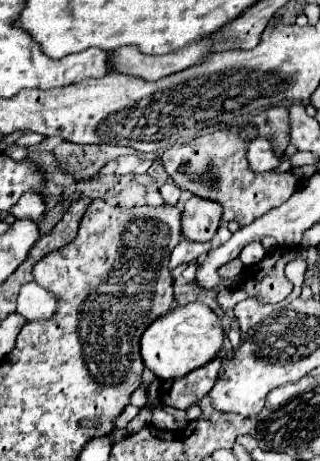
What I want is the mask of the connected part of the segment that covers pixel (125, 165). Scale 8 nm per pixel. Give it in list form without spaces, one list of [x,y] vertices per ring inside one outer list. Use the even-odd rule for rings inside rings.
[[[138,155],[121,156],[117,159],[119,175],[125,174],[144,174],[151,167],[153,161],[143,159]]]

